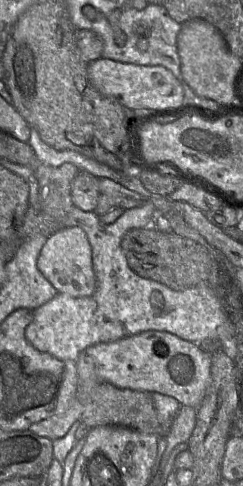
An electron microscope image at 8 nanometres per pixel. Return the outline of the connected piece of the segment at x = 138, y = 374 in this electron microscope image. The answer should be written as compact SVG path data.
M149 330L86 348L76 360L76 367L78 387L73 403L62 414L31 425L30 431L53 441L64 437L71 426L80 420L91 391L102 382L123 389L158 392L175 398L182 406L197 408L209 384L211 354L202 350L197 343L169 332Z

